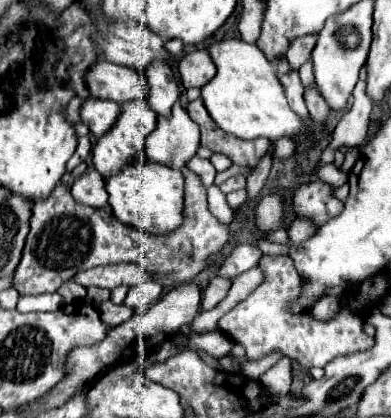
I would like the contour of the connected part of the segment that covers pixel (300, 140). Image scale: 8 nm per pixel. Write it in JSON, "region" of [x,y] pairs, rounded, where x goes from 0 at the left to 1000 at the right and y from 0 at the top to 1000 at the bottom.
{"region":[[[568,96],[558,105],[542,105],[532,124],[558,172],[517,211],[517,239],[542,287],[573,316],[619,335],[685,330],[691,340],[706,340],[716,330],[742,330],[783,359],[813,349],[818,335],[803,306],[742,263],[726,211],[701,177],[701,153],[660,110],[624,96]]]}

